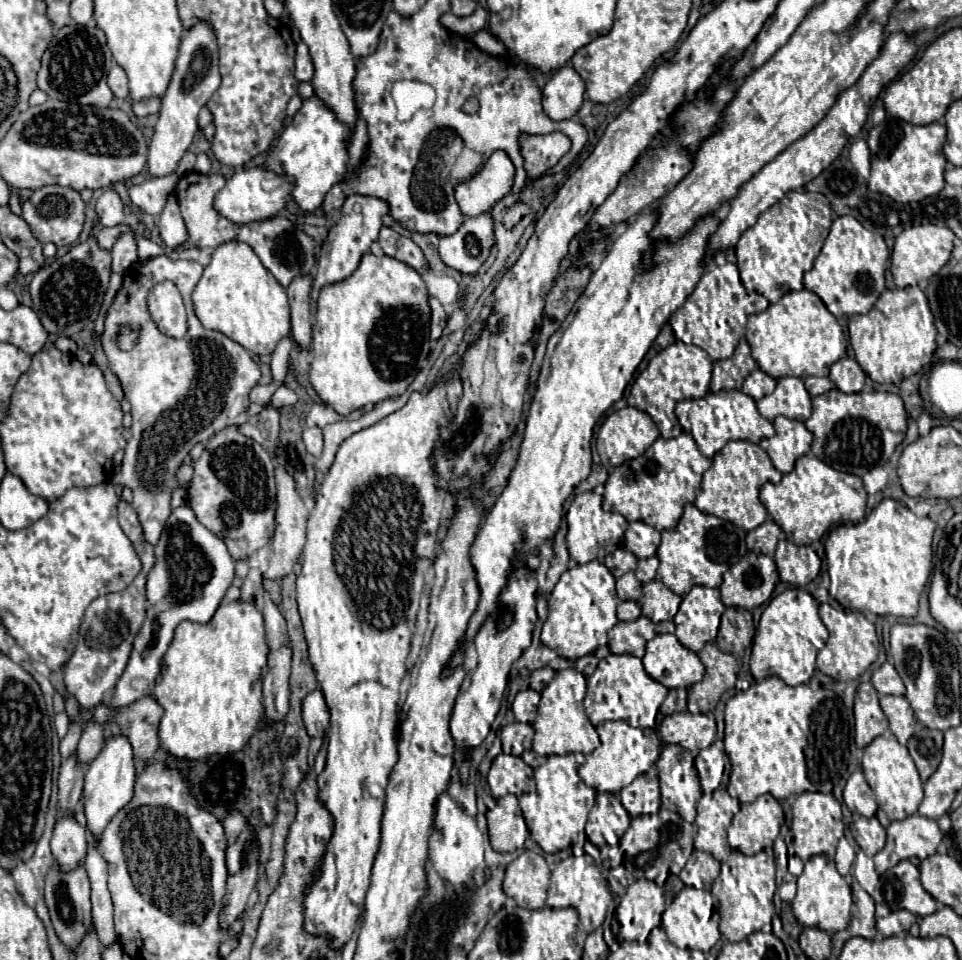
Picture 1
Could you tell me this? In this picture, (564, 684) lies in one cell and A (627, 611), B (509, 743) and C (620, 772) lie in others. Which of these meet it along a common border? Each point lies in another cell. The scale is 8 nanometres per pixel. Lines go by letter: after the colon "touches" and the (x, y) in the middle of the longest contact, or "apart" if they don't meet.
A: apart
B: touches (533, 735)
C: touches (599, 740)

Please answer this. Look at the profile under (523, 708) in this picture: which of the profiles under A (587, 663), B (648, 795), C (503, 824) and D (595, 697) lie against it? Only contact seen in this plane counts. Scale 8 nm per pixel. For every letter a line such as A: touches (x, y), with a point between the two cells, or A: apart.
A: apart
B: apart
C: apart
D: apart

